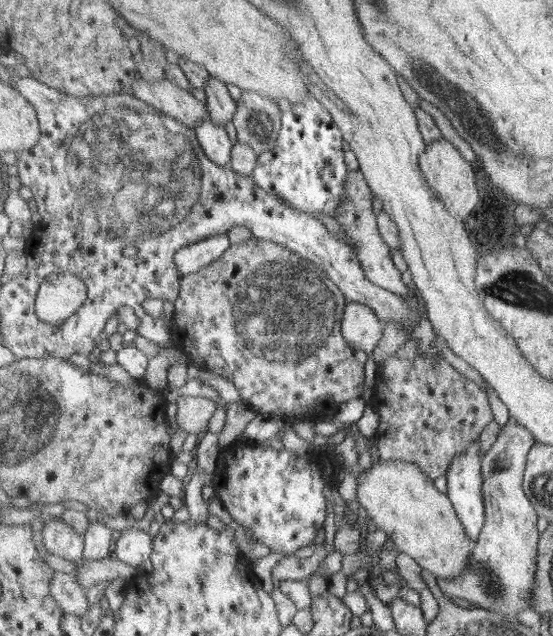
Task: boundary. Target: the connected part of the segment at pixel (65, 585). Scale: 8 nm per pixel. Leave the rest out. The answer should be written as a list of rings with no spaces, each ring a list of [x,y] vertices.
[[[55,573],[51,583],[51,597],[65,613],[82,617],[90,608],[86,590],[78,583],[77,577],[70,573]]]

